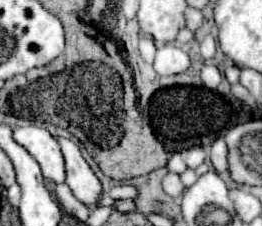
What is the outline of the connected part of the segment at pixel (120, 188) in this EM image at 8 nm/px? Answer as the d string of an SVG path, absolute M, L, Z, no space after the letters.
M117 185L117 187L113 187L111 191L109 191L109 195L113 197L113 199L133 199L135 195L137 195L137 189L135 187L131 187L131 185Z

